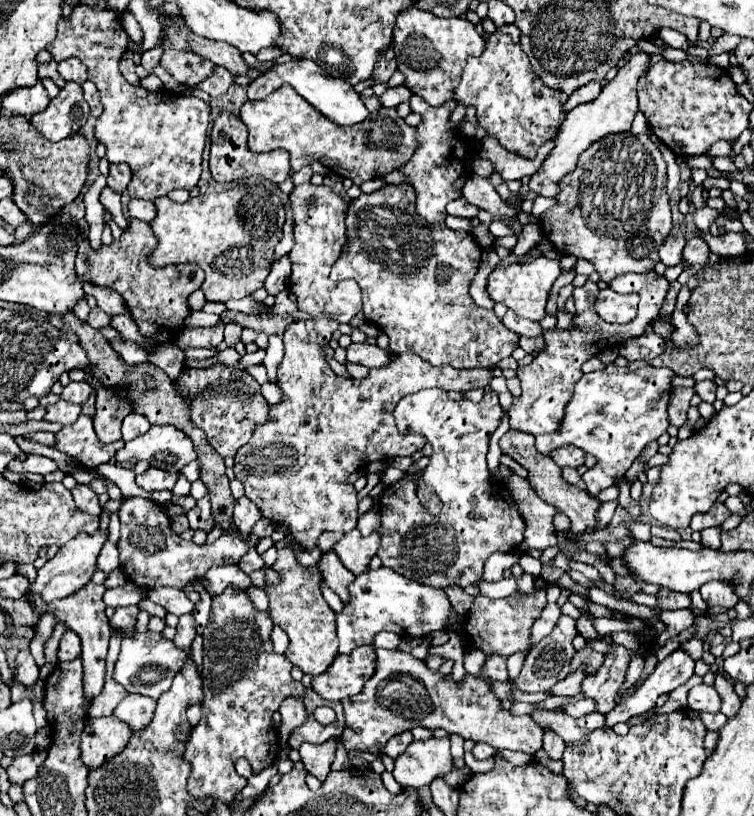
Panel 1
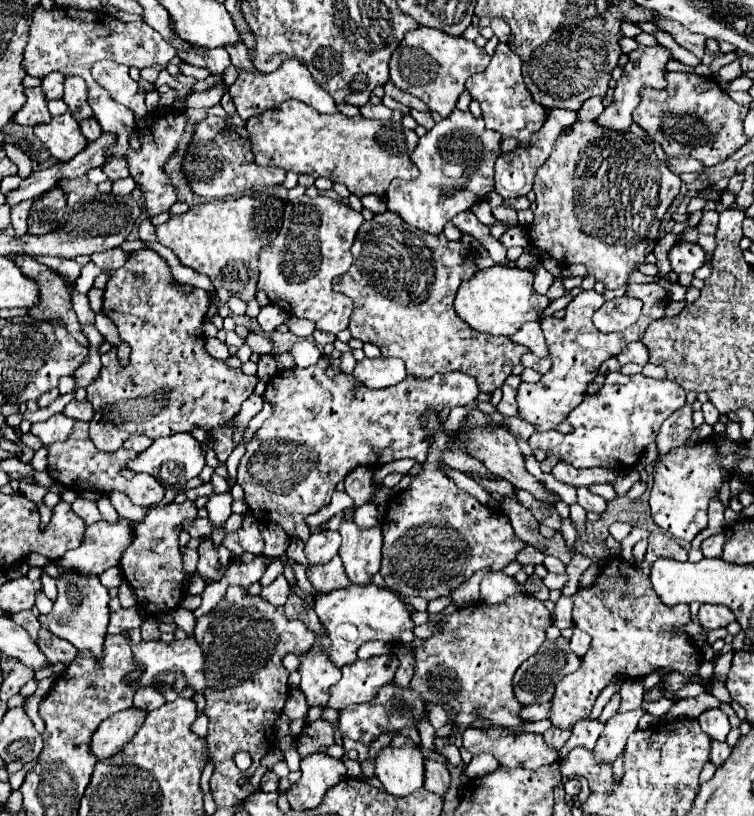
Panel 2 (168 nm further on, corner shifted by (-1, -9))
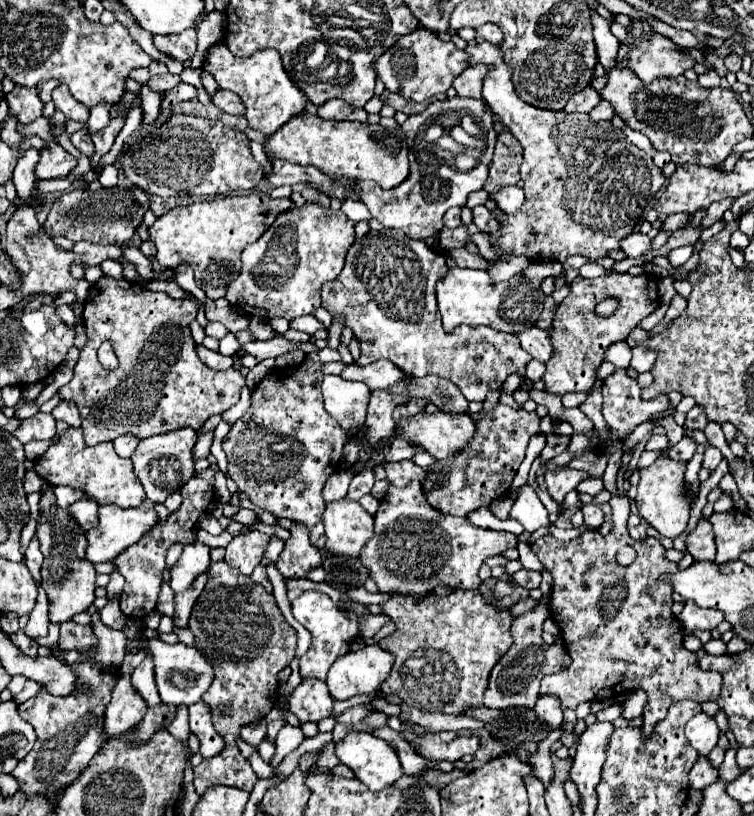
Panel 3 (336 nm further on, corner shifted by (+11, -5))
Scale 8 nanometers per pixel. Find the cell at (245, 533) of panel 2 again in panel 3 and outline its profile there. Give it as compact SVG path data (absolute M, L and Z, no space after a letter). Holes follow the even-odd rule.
M252 530L250 534L238 534L234 540L226 546L226 562L240 570L244 576L252 576L254 568L262 562L266 546L270 542L268 534L262 534L258 530Z

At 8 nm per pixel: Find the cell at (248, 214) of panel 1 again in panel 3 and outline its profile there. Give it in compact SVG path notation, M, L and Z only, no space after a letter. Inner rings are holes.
M262 192L232 198L208 198L204 202L174 208L150 226L150 240L158 250L156 260L166 268L176 268L178 264L192 266L196 284L204 288L206 296L210 300L222 298L228 284L240 274L240 254L244 246L256 242L274 224L276 216L290 208L294 208L290 198L274 200Z

